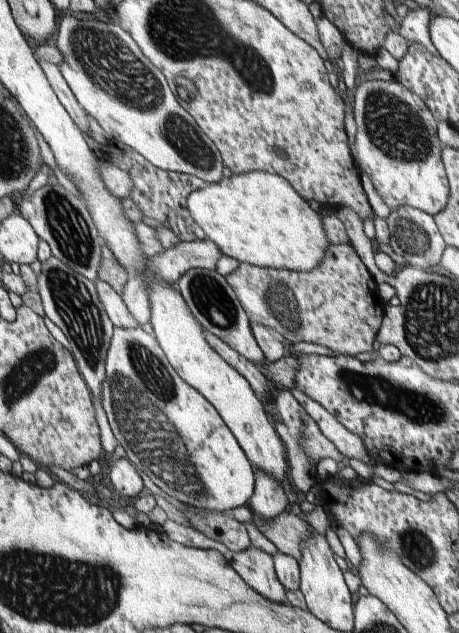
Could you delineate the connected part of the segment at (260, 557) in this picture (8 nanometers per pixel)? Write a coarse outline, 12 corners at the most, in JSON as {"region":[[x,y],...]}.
{"region":[[253,545],[215,548],[255,591],[288,602],[272,555]]}

